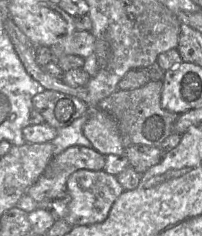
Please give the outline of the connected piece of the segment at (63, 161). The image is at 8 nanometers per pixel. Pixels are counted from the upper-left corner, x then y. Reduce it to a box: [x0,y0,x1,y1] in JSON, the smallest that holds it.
[28,146,106,201]

